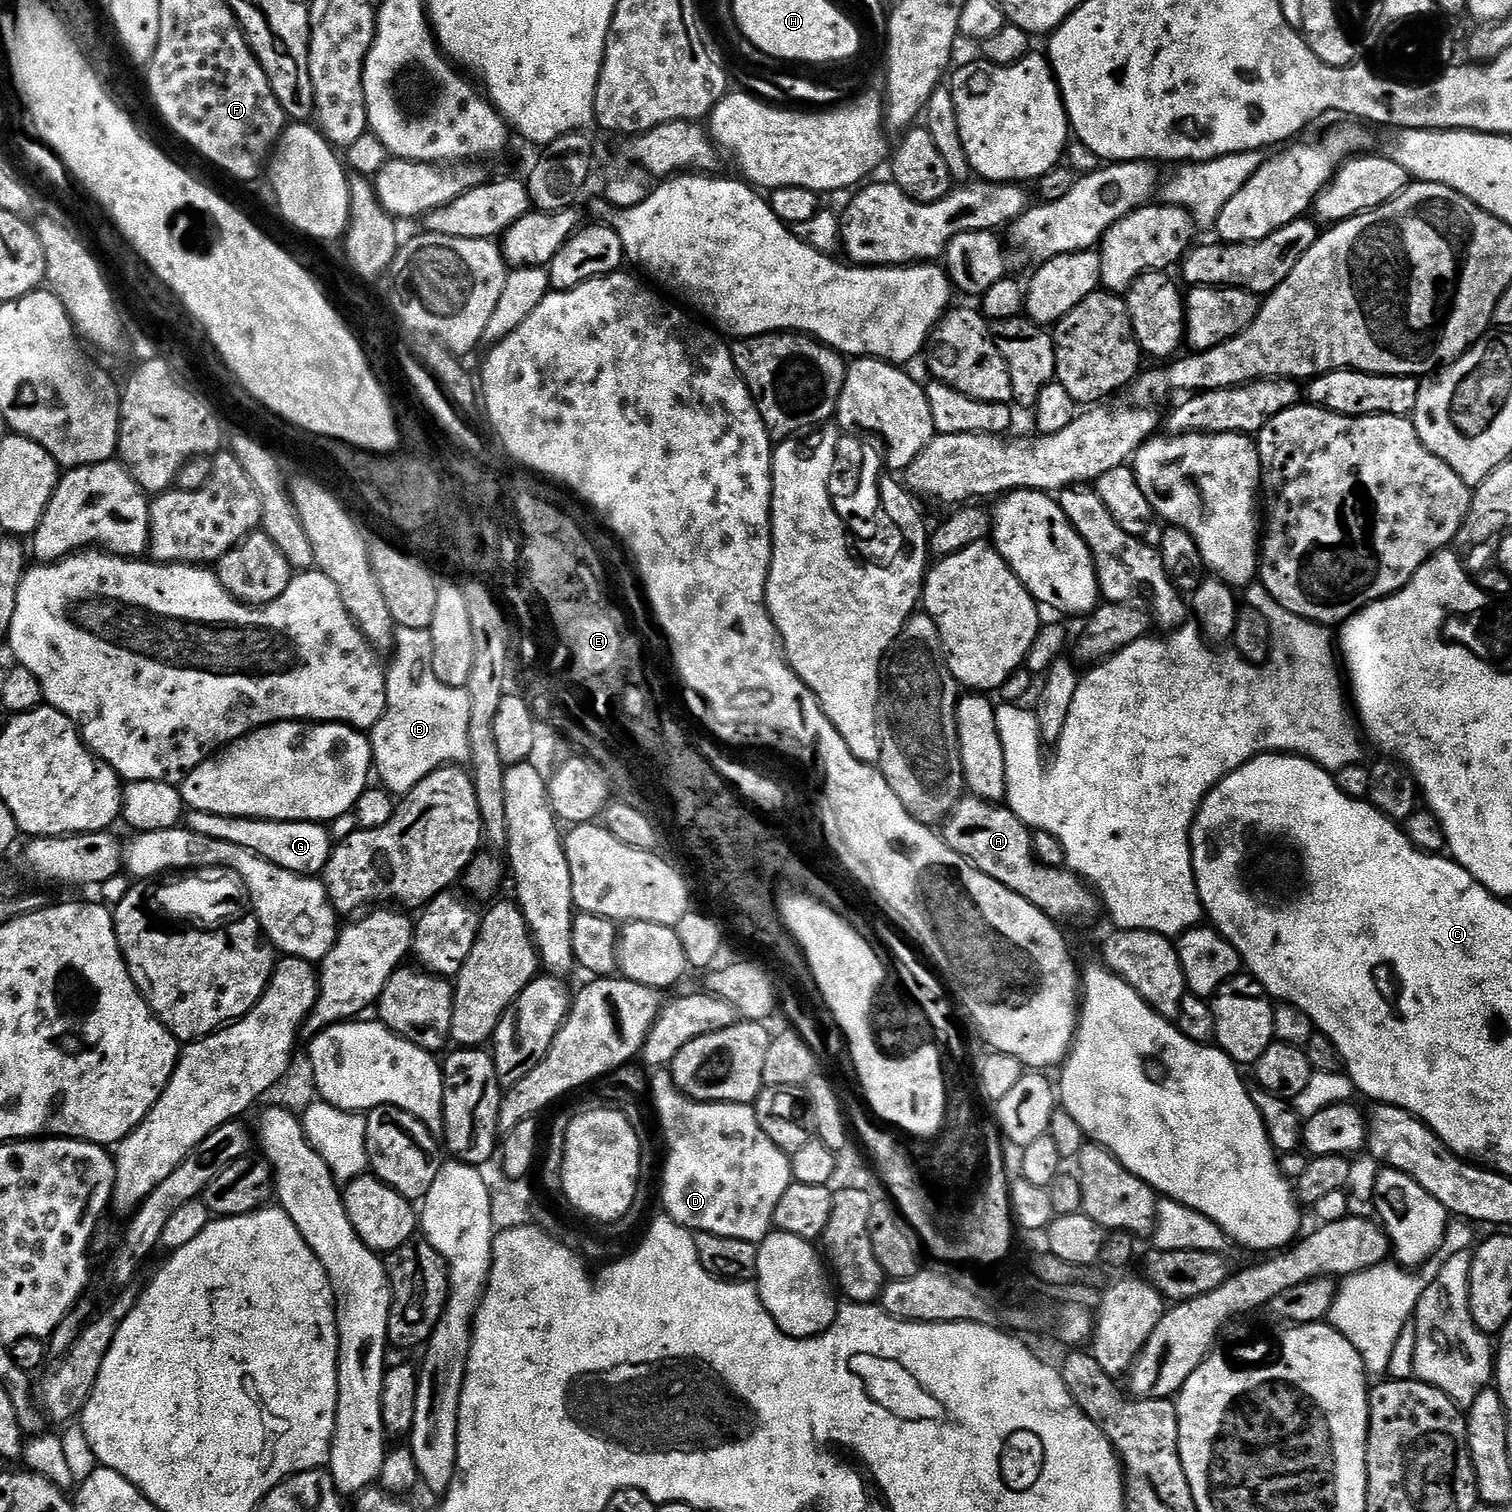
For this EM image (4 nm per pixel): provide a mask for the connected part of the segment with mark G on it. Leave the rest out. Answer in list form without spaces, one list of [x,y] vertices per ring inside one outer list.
[[[189,811],[186,826],[192,832],[206,834],[206,838],[218,838],[218,842],[234,842],[254,855],[261,856],[282,870],[297,872],[299,876],[315,877],[323,873],[334,841],[329,829],[314,820],[256,820],[252,816],[219,816],[209,812]]]

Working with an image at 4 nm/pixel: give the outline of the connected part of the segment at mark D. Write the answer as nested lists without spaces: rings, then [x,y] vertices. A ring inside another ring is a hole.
[[[656,1070],[650,1076],[650,1100],[656,1103],[656,1116],[660,1119],[660,1128],[664,1131],[664,1140],[668,1143],[668,1161],[664,1164],[664,1208],[669,1220],[676,1224],[681,1224],[683,1228],[691,1230],[693,1233],[709,1232],[718,1234],[722,1238],[742,1238],[742,1242],[750,1242],[759,1245],[761,1240],[766,1239],[769,1232],[773,1231],[772,1219],[774,1210],[778,1207],[782,1194],[794,1182],[792,1178],[792,1162],[789,1153],[782,1151],[774,1142],[770,1142],[770,1137],[762,1126],[758,1126],[756,1109],[752,1104],[704,1104],[700,1100],[692,1100],[684,1093],[678,1091],[672,1082],[671,1071]]]

